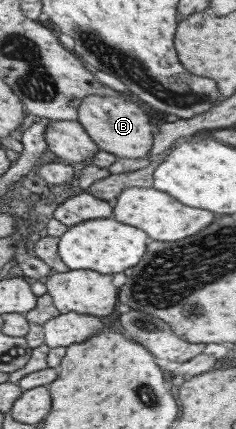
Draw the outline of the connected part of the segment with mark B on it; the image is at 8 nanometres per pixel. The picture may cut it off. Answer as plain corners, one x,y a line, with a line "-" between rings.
117,95
83,97
77,106
76,121
99,150
117,158
143,158
152,146
151,124
145,107

